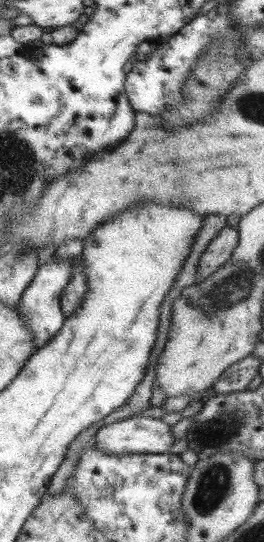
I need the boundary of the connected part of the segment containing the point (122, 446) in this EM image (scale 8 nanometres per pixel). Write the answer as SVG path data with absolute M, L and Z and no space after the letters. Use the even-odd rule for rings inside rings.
M132 415L100 426L93 440L104 453L149 455L166 453L174 437L170 435L170 425L160 419Z

